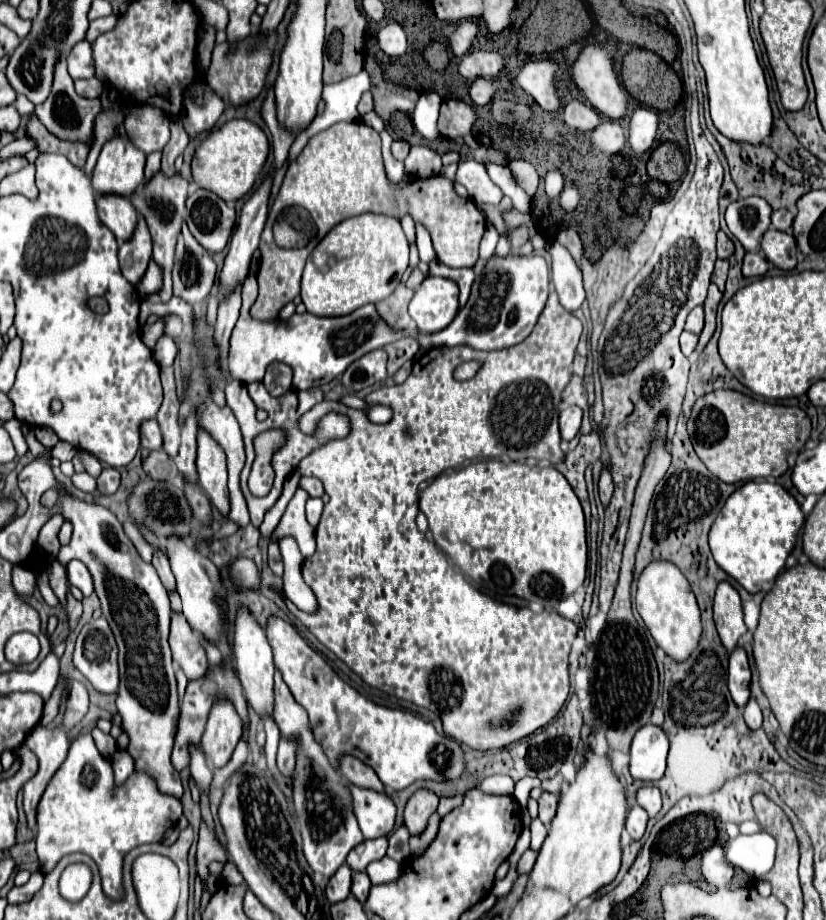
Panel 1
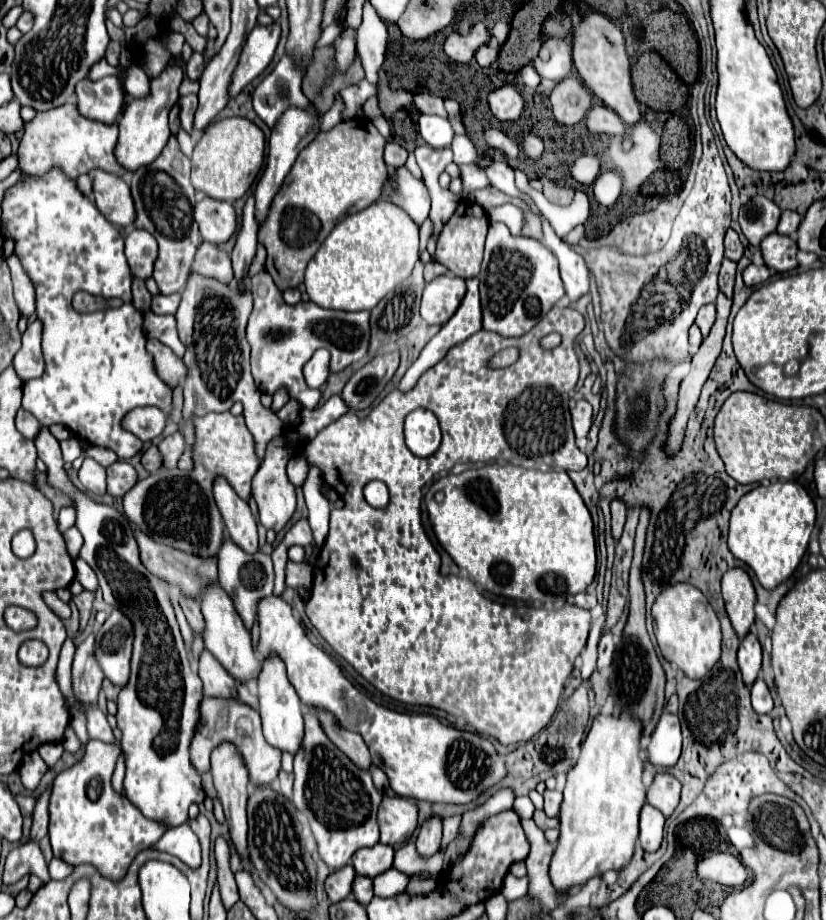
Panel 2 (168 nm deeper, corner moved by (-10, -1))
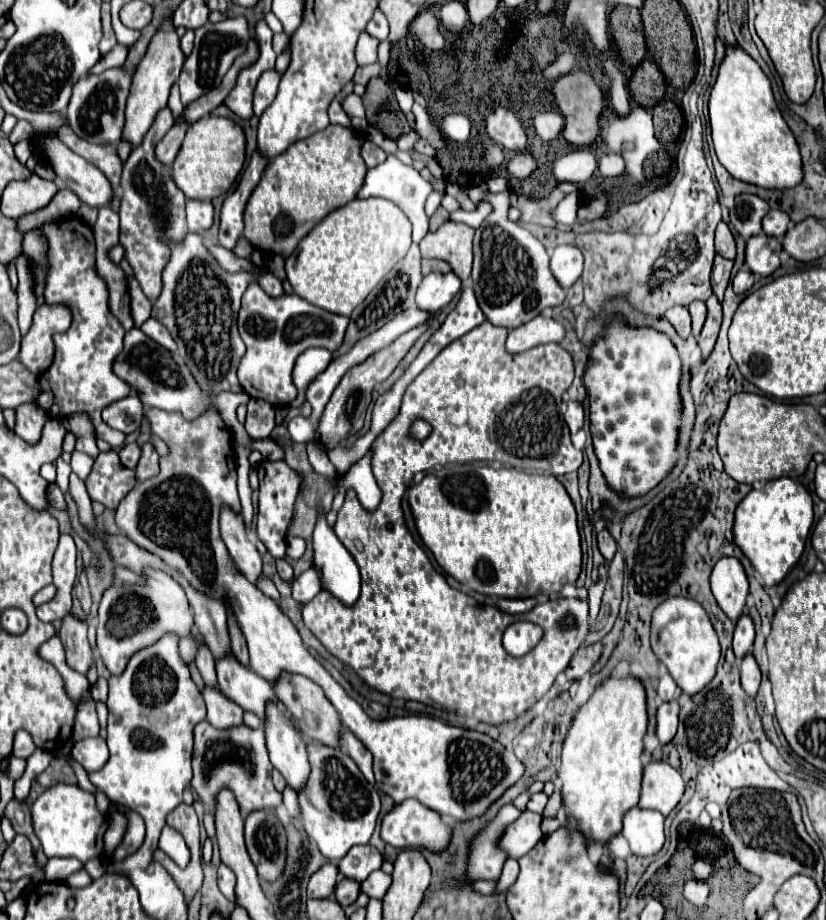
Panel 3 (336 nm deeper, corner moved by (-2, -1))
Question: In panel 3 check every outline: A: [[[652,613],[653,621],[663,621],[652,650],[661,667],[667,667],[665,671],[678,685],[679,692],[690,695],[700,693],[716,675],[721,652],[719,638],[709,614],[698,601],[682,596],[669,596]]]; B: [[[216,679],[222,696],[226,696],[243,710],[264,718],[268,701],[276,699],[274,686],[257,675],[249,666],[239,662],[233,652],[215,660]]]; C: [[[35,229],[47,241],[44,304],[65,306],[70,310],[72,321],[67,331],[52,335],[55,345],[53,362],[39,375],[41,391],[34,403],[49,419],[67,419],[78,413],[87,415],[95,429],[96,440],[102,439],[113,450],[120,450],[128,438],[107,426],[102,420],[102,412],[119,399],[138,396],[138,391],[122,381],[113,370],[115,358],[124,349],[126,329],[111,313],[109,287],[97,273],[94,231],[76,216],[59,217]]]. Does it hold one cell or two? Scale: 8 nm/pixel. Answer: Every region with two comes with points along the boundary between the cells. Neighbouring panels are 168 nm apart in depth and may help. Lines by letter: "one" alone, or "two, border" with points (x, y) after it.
A: one
B: one
C: one

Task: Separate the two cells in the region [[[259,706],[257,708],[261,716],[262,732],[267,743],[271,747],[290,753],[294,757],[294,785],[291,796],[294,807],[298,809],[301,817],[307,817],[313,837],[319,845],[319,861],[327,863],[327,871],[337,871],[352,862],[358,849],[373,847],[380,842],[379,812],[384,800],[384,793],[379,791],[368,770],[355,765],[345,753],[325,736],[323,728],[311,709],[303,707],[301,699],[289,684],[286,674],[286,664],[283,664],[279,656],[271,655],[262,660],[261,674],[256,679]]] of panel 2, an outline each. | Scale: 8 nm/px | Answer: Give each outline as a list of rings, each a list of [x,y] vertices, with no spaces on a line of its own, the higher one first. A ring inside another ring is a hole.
[[[271,655],[262,660],[261,674],[256,679],[259,706],[257,708],[261,716],[262,732],[267,743],[271,747],[296,756],[300,752],[304,740],[304,707],[301,699],[289,684],[286,674],[286,664],[283,664],[279,656]]]
[[[304,709],[304,740],[301,750],[294,757],[294,785],[291,796],[294,807],[298,809],[301,817],[307,817],[313,837],[319,845],[319,861],[327,863],[327,871],[337,871],[352,862],[358,849],[373,847],[380,842],[379,812],[384,800],[384,793],[379,791],[368,770],[355,765],[345,753],[325,736],[323,728],[311,709]]]

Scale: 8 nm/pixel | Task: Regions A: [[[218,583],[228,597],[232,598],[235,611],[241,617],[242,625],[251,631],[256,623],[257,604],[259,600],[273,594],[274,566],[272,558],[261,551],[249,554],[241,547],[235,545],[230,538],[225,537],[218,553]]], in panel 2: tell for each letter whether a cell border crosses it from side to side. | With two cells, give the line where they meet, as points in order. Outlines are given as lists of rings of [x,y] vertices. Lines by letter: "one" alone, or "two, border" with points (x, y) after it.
A: one

